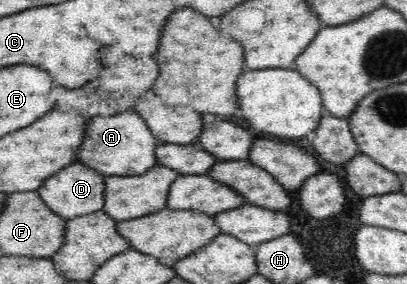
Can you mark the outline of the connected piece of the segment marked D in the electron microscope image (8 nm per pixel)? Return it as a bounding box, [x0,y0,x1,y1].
[36,162,106,220]

